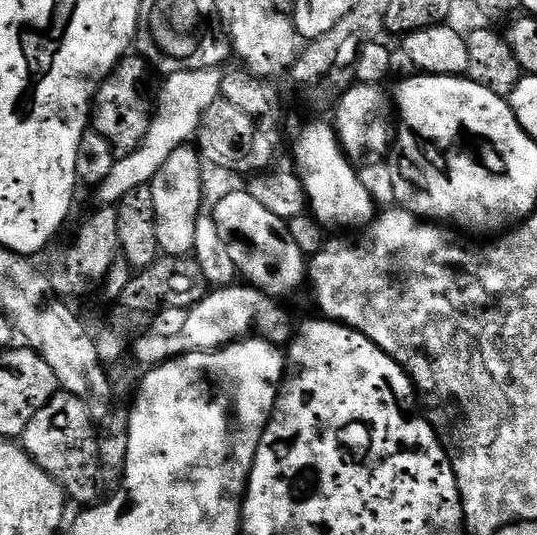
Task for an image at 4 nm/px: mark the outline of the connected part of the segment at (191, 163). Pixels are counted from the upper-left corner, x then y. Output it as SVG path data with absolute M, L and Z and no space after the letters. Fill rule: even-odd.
M192 144L181 145L175 151L171 151L170 157L159 167L159 171L149 182L152 198L155 201L155 234L158 240L160 252L167 257L187 257L192 254L195 247L195 227L203 215L201 200L205 197L205 173L201 170L203 158Z

